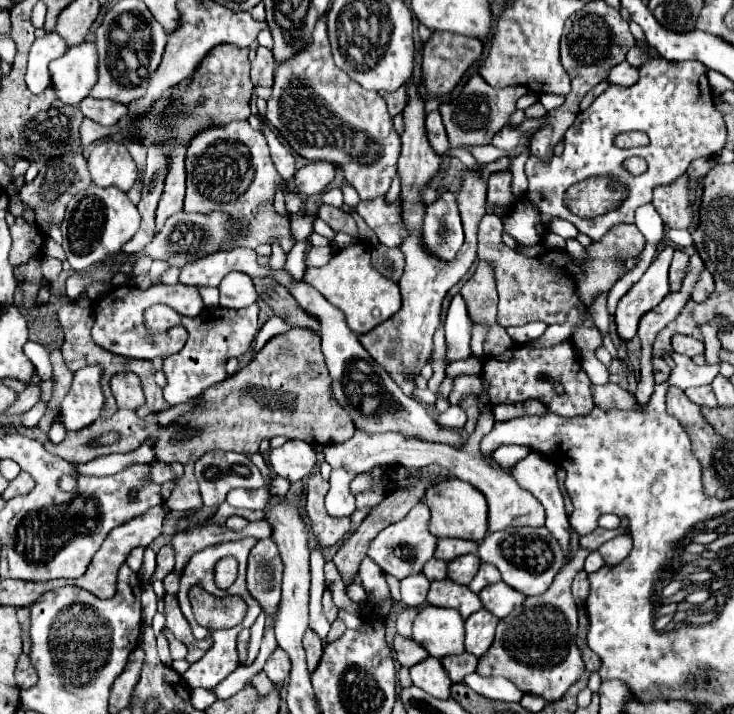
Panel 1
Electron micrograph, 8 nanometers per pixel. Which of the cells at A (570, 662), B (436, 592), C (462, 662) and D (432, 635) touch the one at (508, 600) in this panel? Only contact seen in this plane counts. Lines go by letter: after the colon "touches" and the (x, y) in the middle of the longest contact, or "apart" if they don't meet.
A: touches (513, 609)
B: touches (480, 600)
C: apart
D: apart

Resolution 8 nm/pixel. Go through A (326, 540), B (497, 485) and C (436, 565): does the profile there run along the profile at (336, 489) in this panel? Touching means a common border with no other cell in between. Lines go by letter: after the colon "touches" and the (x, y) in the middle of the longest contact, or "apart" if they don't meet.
A: touches (335, 516)
B: touches (346, 469)
C: apart

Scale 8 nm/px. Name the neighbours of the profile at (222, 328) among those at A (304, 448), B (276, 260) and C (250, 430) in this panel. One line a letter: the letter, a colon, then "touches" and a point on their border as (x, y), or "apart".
A: apart
B: apart
C: touches (213, 384)

